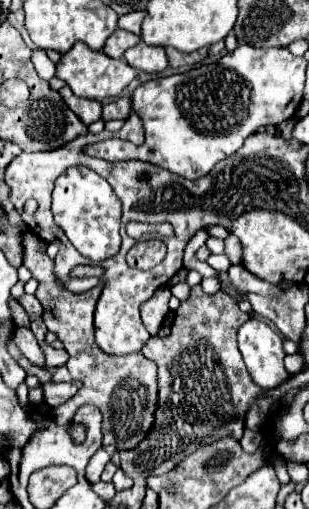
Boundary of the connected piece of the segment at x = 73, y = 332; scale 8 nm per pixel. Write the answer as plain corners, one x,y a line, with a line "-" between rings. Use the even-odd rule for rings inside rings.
26,232
22,236
22,258
24,258
24,266
40,282
40,286
36,290
36,298
40,300
40,304
44,308
42,320
48,326
48,330
54,332
62,340
66,352
70,354
66,368
68,368
72,380
82,382
80,390
76,392
76,396
72,400
68,400
66,404
52,410
54,422
60,426
68,426
72,440
76,440
80,444
84,440
84,428
80,428
78,424
72,424
74,412
84,404
92,404
92,406
100,408
100,412
104,416
102,446
114,448
118,452
136,448
140,444
140,440
144,440
144,436
148,436
148,432
152,430
152,418
154,418
156,404
158,404
156,364
152,364
152,360
144,358
142,352
132,352
128,356
112,356
98,348
98,344
94,342
92,318
94,318
94,304
98,302
102,286
92,288
82,294
66,292
54,280
52,260
48,258
42,244
38,242
38,236
32,232

